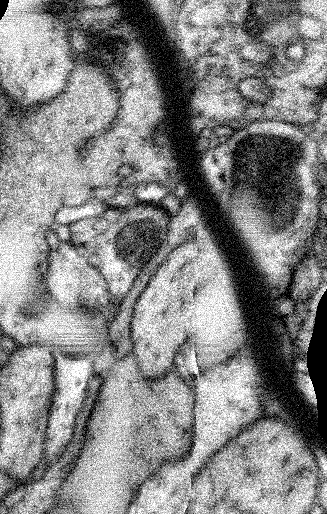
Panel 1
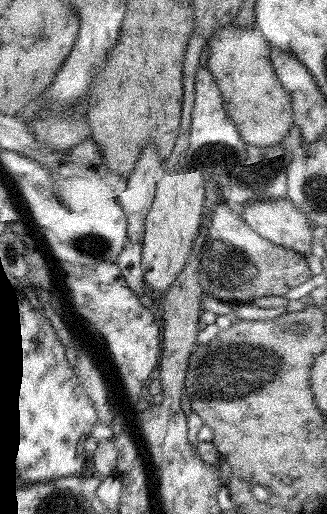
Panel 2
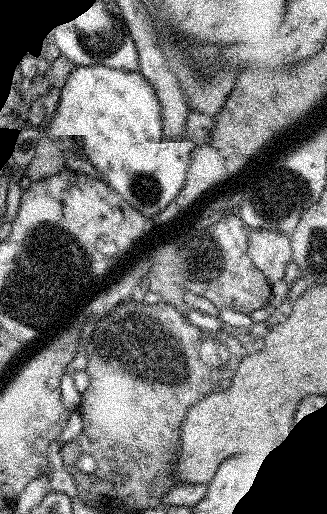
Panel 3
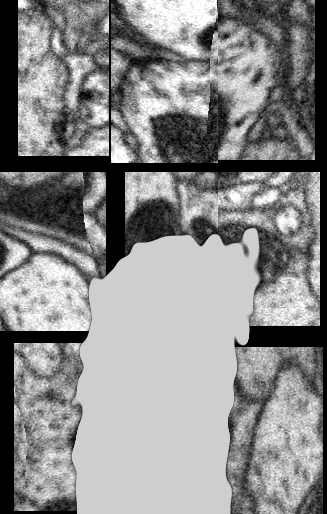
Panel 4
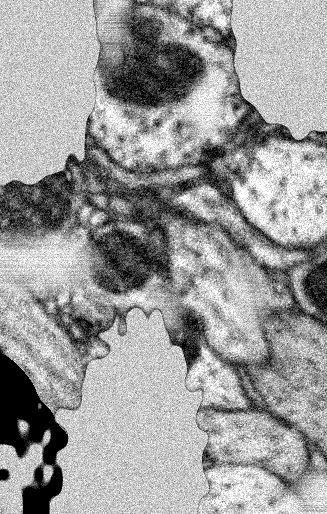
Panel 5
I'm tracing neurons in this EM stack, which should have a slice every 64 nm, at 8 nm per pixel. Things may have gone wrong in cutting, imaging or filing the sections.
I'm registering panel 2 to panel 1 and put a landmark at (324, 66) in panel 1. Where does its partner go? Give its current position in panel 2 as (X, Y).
(125, 496)

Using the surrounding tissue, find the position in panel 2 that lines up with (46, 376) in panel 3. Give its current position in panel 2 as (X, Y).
(181, 454)

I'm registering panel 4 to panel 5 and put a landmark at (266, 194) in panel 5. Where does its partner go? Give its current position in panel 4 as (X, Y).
(201, 1)

